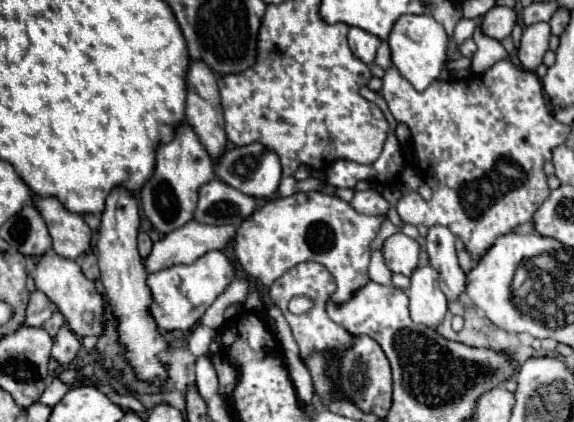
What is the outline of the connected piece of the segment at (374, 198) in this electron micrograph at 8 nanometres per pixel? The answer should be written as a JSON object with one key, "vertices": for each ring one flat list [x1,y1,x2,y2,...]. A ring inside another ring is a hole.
{"vertices":[[355,190,349,204,361,214,387,214,389,210,387,200,377,190,363,190,363,192]]}

